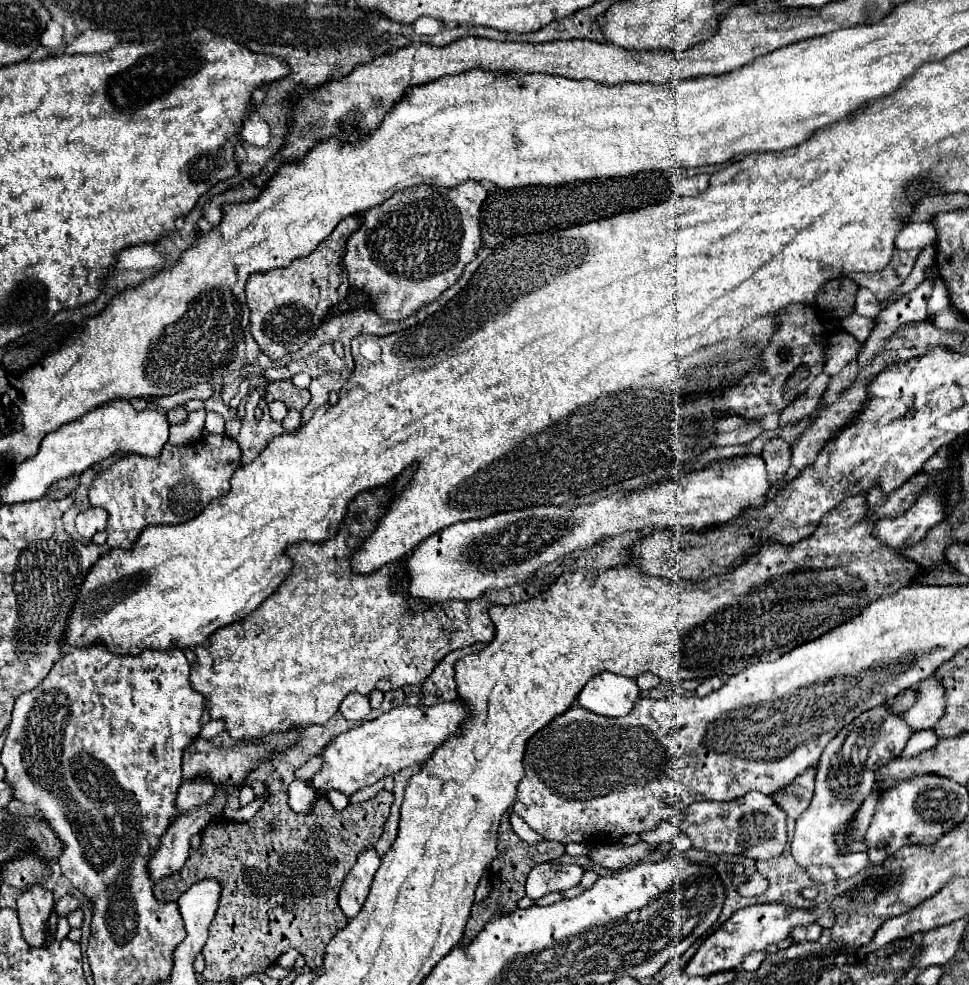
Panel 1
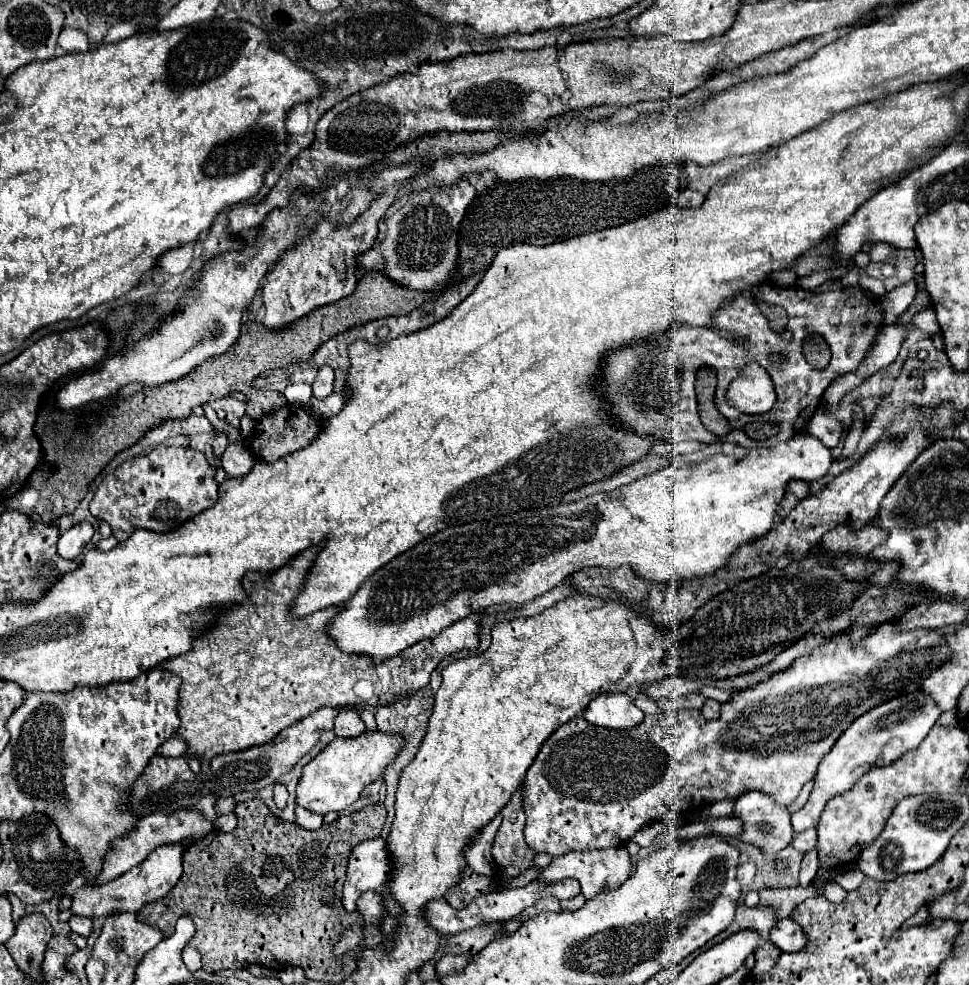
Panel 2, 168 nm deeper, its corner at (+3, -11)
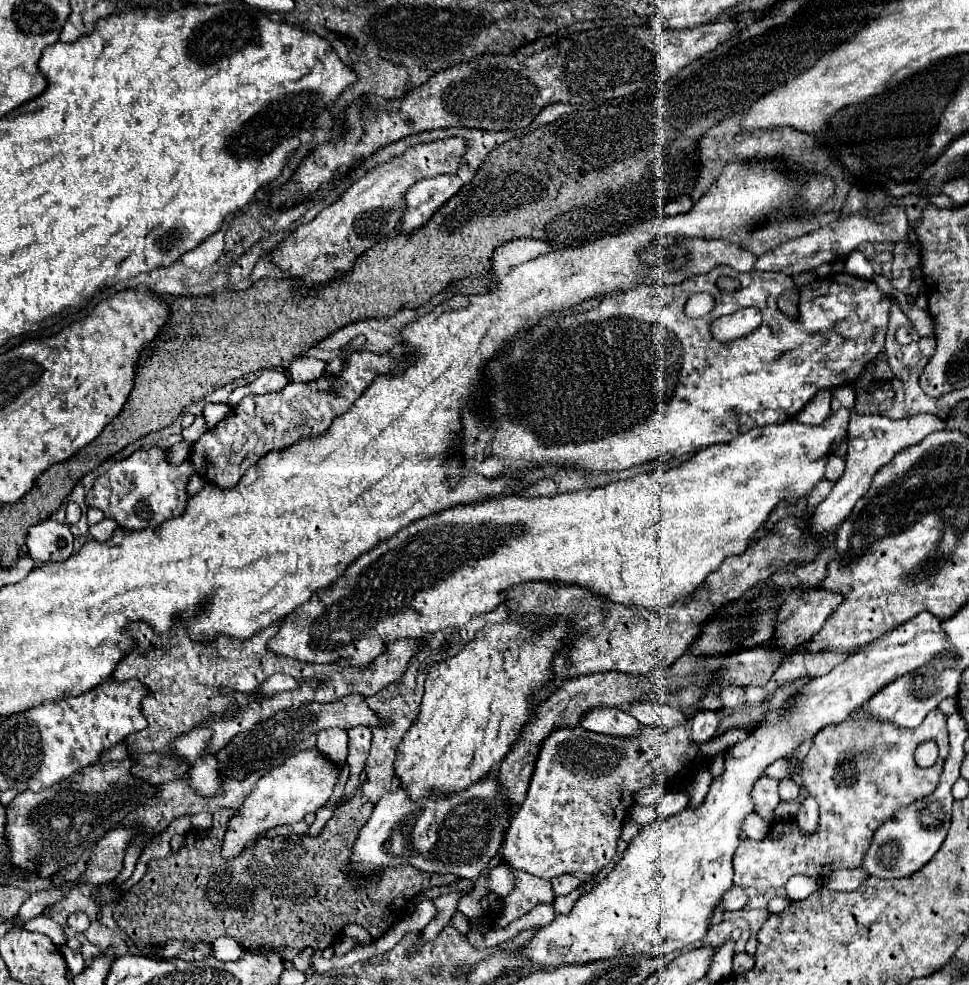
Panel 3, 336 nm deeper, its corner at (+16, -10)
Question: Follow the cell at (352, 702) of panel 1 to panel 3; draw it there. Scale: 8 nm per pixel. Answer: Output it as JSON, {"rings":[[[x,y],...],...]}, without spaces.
{"rings":[[[340,728],[322,730],[318,734],[316,748],[332,764],[344,766],[346,764],[346,754],[348,754],[348,734],[346,734],[346,730],[340,730]]]}

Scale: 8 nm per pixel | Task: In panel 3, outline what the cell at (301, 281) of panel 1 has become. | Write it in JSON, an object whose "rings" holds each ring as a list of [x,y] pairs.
{"rings":[[[464,138],[434,140],[428,144],[418,144],[408,148],[400,158],[380,164],[356,180],[334,204],[324,208],[310,224],[298,226],[284,242],[272,252],[274,264],[288,276],[302,278],[304,288],[300,292],[310,292],[310,286],[330,282],[334,276],[346,274],[358,254],[366,252],[374,244],[392,238],[398,232],[398,224],[406,210],[404,194],[408,188],[422,180],[440,174],[456,174],[458,164],[466,152]]]}

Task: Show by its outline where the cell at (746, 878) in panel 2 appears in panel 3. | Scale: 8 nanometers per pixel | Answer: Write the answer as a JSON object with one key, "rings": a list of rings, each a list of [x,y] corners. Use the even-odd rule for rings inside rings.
{"rings":[[[940,710],[928,712],[924,722],[912,730],[898,728],[890,722],[882,722],[878,718],[872,718],[870,714],[856,714],[854,718],[848,718],[842,724],[824,728],[822,732],[816,734],[814,744],[806,754],[806,758],[802,760],[802,768],[800,768],[803,785],[810,794],[818,798],[818,804],[820,804],[818,828],[812,834],[804,834],[800,832],[800,826],[796,820],[774,820],[766,838],[742,840],[734,856],[734,884],[742,888],[768,890],[768,888],[784,886],[788,878],[794,874],[826,878],[828,872],[834,872],[840,868],[860,868],[872,844],[876,828],[882,822],[890,820],[900,808],[928,796],[936,788],[946,756],[948,756],[948,730],[946,730],[946,716]],[[926,740],[934,740],[940,748],[938,762],[932,768],[920,768],[914,762],[916,746]]]}

